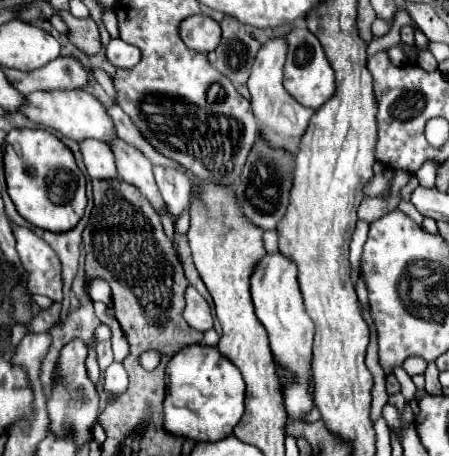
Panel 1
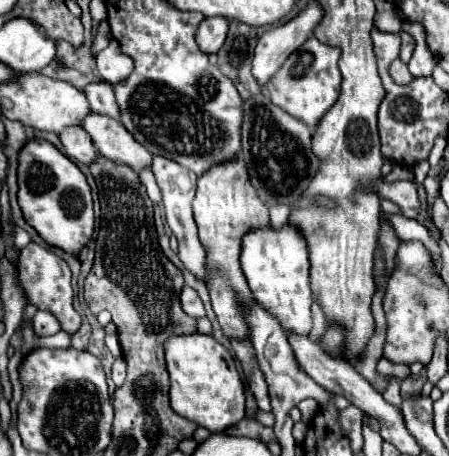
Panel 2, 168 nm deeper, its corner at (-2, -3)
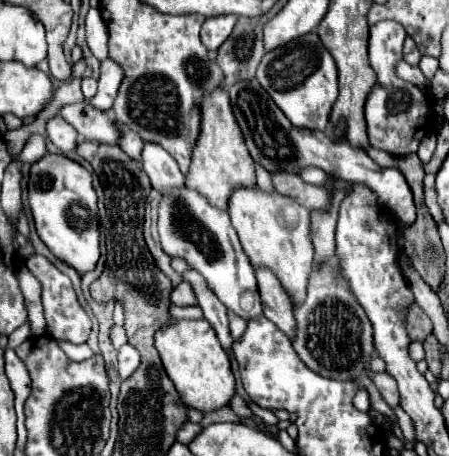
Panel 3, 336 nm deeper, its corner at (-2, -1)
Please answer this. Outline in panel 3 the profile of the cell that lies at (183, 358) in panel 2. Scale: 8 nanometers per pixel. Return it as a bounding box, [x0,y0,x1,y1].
[156,319,236,413]

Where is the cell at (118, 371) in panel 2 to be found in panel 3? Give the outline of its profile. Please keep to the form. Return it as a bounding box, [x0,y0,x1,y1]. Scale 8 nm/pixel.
[118,343,140,379]

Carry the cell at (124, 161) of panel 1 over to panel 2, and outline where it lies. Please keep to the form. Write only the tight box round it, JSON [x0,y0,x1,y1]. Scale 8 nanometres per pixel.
[80,111,152,171]

